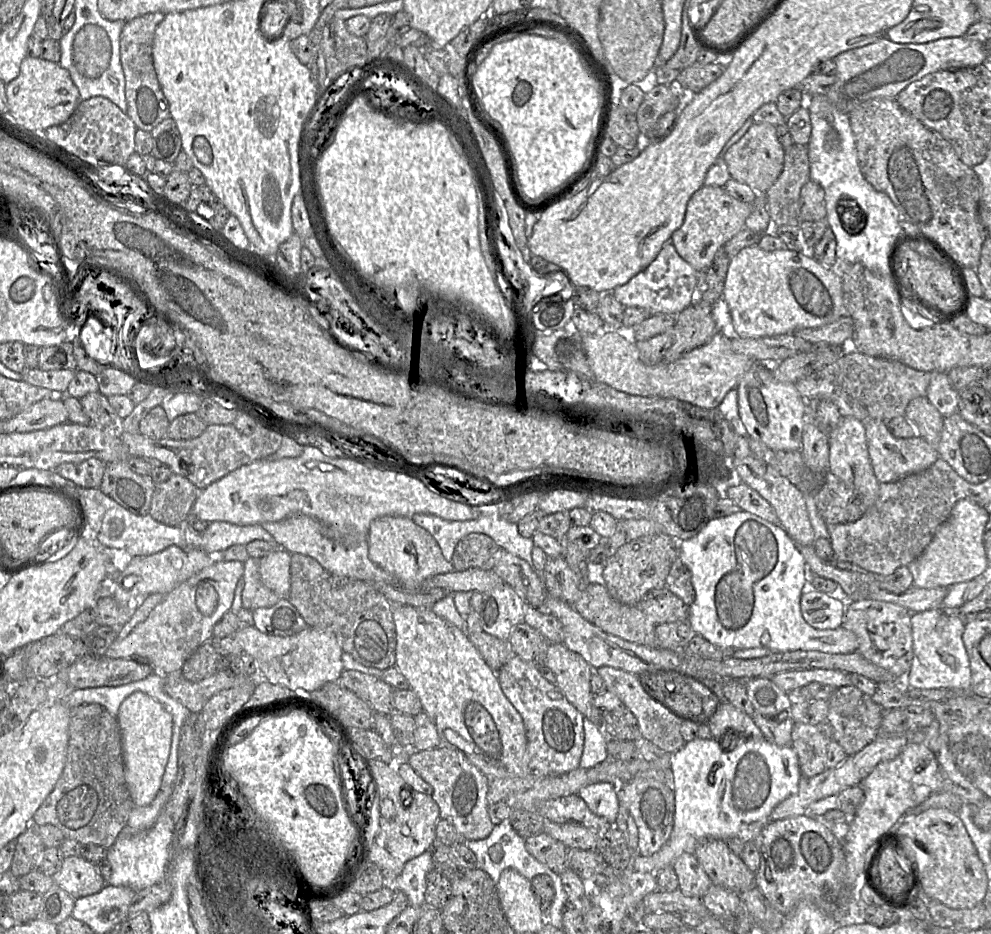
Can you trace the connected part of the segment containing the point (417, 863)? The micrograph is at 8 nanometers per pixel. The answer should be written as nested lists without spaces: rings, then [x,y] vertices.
[[[427,850],[406,862],[402,872],[386,885],[392,885],[397,891],[403,892],[408,899],[409,906],[423,908],[425,878],[431,869],[433,869],[432,852]]]

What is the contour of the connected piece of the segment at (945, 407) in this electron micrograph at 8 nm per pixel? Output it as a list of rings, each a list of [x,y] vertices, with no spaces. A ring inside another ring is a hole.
[[[947,372],[931,374],[926,397],[943,417],[958,413],[959,393],[952,387]]]

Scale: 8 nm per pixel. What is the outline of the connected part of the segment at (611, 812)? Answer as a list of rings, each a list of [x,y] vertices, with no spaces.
[[[599,782],[582,787],[578,795],[597,816],[614,824],[620,809],[618,785]]]

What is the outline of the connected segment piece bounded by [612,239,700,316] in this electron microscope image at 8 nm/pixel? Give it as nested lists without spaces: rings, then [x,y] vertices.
[[[669,239],[647,268],[631,278],[626,284],[615,288],[612,295],[624,307],[641,308],[651,315],[664,313],[677,316],[694,303],[699,288],[699,274],[678,255]]]

